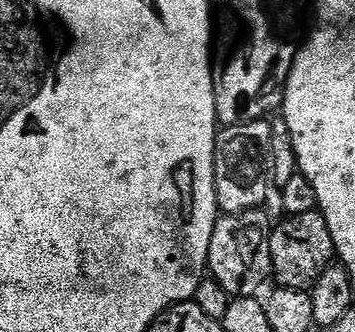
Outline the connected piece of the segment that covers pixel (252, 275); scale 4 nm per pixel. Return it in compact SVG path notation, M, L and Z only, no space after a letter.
M256 209L254 211L242 211L236 215L223 215L216 218L215 228L213 229L213 241L209 241L209 257L207 265L210 278L225 289L225 293L236 299L258 296L259 290L263 287L266 279L272 278L271 269L271 229L273 219L266 215L266 210Z

